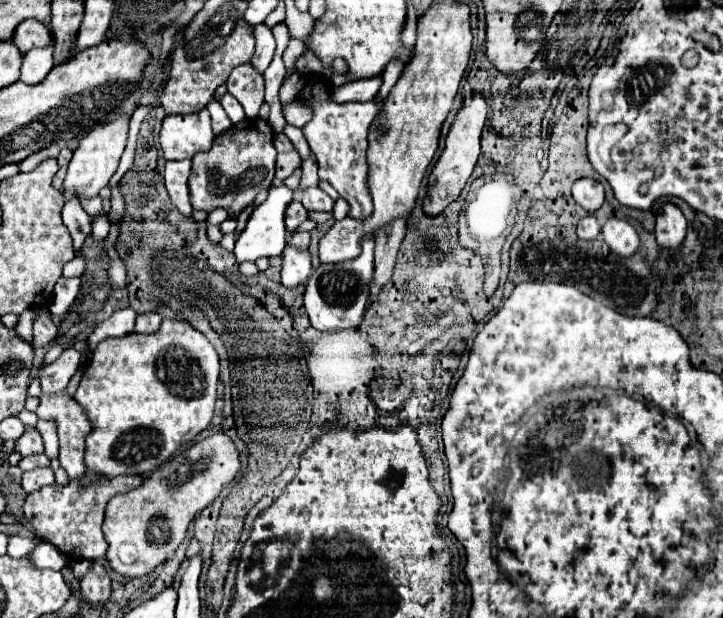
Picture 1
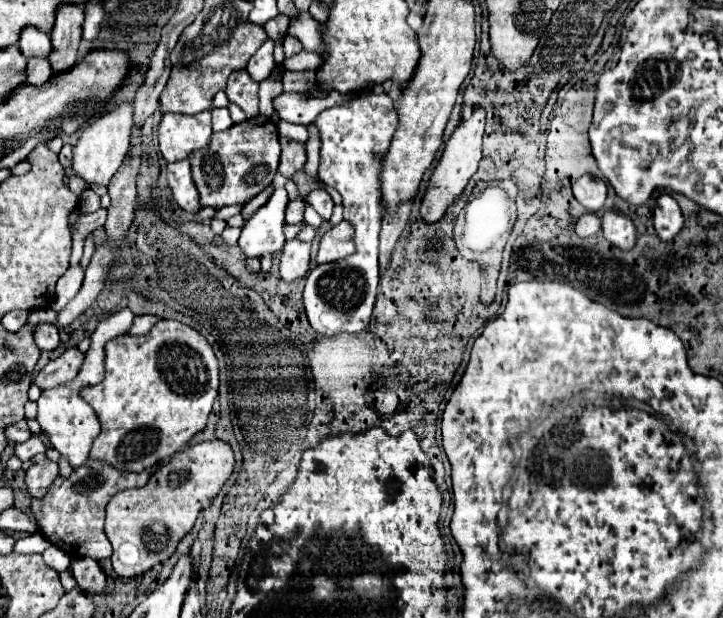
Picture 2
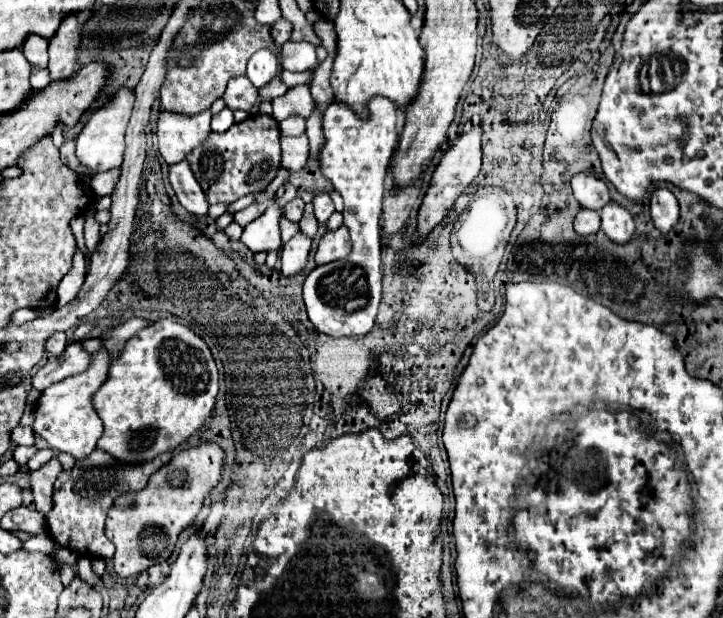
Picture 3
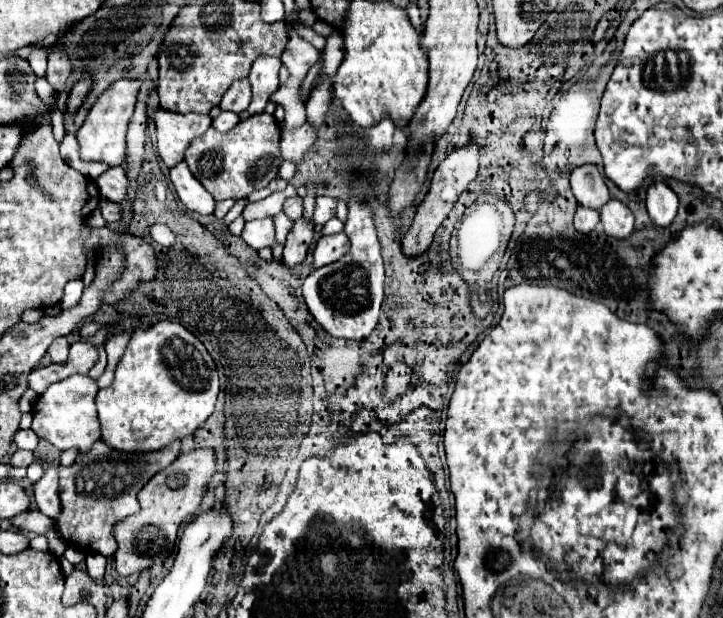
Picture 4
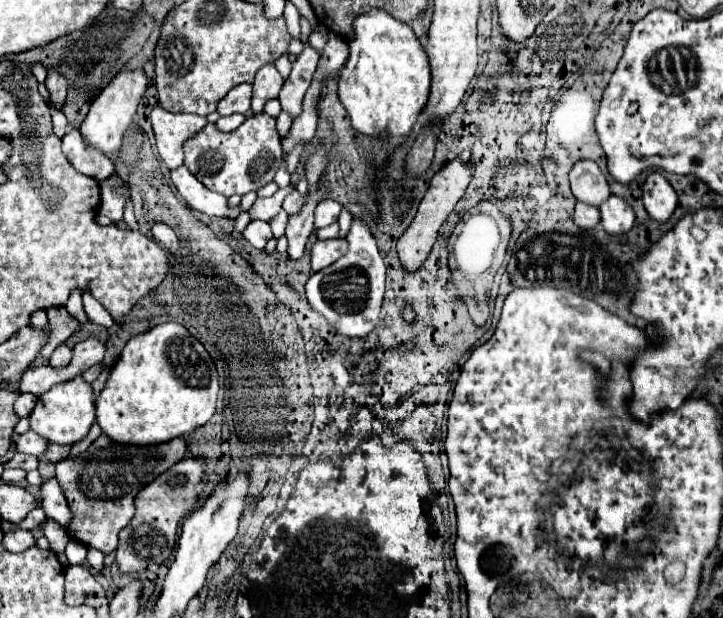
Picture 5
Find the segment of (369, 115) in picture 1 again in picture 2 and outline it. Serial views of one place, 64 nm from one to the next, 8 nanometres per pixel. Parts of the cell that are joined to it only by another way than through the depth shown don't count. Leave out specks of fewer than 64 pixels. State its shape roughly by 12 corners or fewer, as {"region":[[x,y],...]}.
{"region":[[380,91],[320,112],[320,182],[340,192],[354,256],[306,276],[322,336],[360,332],[378,294]]}

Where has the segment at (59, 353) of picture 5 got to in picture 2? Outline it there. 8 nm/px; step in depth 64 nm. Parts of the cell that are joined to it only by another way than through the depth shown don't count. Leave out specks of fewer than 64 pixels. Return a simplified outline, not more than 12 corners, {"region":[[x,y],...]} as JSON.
{"region":[[38,324],[36,346],[42,352],[54,350],[60,336],[54,324]]}

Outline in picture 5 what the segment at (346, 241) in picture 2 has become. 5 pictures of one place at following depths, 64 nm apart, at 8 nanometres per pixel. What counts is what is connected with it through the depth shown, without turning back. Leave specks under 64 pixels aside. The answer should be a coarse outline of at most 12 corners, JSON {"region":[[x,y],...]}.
{"region":[[344,238],[312,246],[312,272],[334,264],[346,250]]}

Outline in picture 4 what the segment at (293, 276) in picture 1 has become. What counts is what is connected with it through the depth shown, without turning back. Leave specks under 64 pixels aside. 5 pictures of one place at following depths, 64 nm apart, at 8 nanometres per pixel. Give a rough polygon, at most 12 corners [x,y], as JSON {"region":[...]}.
{"region":[[304,218],[294,222],[284,244],[282,262],[304,262],[312,230]]}

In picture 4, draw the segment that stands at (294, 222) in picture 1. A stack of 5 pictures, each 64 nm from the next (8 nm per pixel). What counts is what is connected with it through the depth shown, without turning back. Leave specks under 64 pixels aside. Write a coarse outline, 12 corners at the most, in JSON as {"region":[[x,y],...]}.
{"region":[[292,196],[284,202],[284,214],[290,220],[302,216],[302,198]]}

